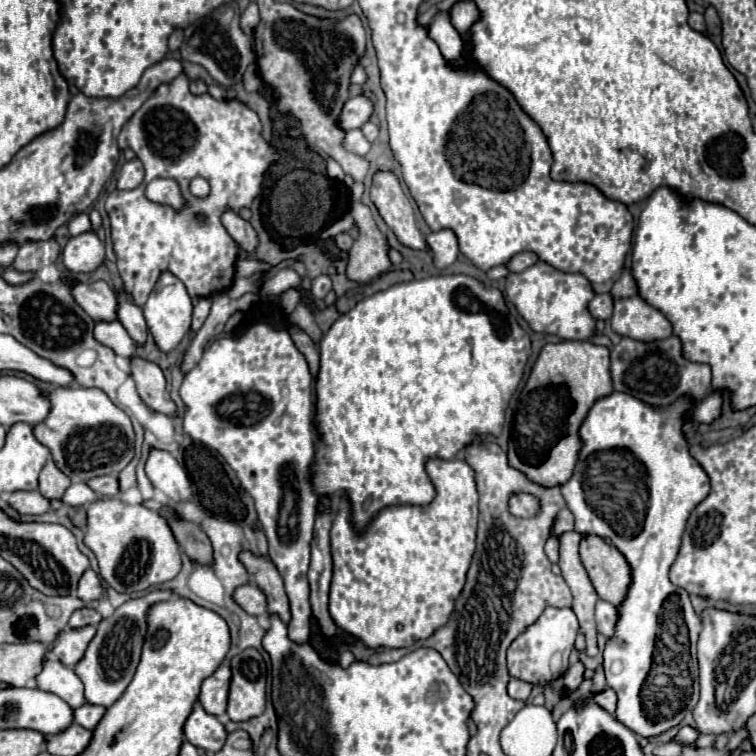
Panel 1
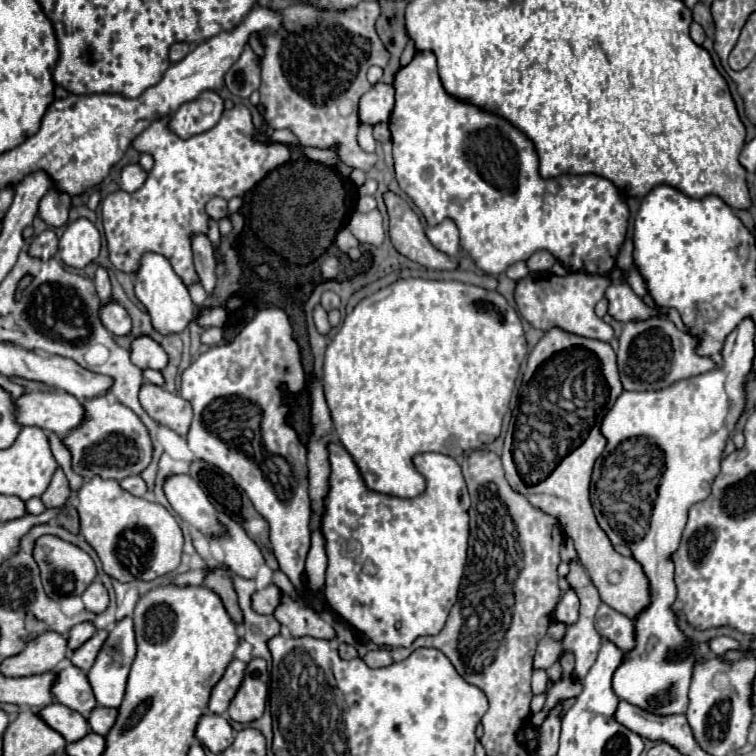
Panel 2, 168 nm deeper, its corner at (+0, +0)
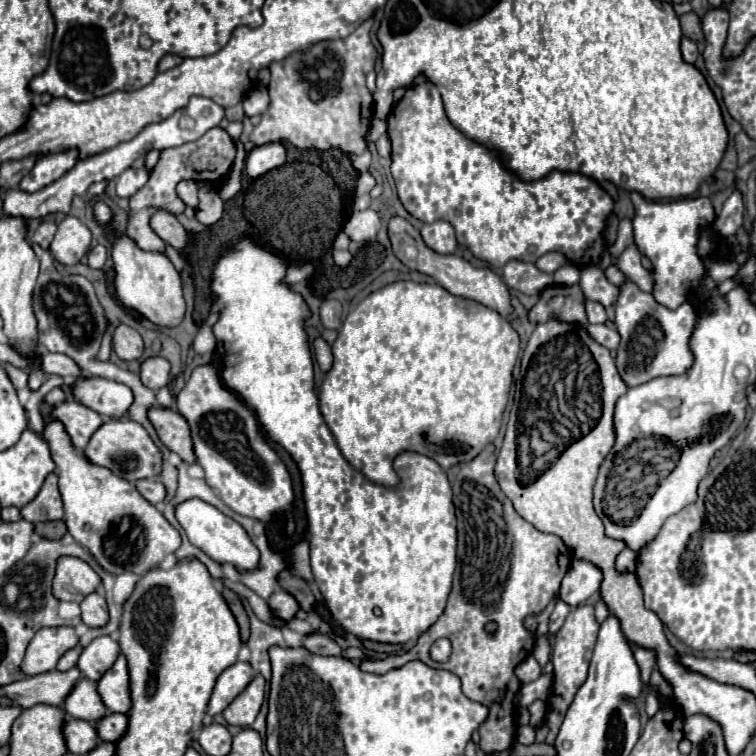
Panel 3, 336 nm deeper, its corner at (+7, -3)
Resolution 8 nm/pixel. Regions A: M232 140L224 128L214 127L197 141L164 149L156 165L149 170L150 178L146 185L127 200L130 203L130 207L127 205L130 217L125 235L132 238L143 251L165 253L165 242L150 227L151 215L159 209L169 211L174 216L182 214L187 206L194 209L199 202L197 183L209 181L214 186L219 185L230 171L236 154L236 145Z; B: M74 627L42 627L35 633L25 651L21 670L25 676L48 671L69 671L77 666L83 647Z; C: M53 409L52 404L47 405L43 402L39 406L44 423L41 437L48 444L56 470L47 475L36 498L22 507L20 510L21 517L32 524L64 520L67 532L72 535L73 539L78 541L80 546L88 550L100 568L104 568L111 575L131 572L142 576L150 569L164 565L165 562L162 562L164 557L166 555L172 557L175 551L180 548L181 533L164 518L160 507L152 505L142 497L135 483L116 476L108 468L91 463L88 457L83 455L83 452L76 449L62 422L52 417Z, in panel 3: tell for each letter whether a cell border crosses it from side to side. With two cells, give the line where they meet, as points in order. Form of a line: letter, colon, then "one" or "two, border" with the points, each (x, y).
A: two, border (197, 182), (192, 179), (182, 179), (175, 187), (175, 193), (187, 205)
B: two, border (78, 644), (70, 648), (57, 661), (56, 669)
C: two, border (56, 472), (58, 490), (62, 501), (63, 519)

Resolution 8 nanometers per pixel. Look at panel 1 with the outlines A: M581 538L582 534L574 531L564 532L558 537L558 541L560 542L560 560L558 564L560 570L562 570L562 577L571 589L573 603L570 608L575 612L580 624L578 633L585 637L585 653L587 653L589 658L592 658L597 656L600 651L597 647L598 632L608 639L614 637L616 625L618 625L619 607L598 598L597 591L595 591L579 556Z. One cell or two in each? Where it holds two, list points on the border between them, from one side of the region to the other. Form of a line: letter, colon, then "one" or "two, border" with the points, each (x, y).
A: two, border (599, 599), (595, 603), (593, 612), (597, 633)

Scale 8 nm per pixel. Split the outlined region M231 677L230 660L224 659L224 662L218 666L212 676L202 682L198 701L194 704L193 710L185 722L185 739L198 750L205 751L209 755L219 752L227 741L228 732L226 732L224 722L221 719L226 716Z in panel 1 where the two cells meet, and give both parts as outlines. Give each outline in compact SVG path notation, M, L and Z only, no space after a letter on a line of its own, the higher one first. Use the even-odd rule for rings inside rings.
M224 659L212 676L202 682L198 697L204 710L221 719L226 716L231 677L230 660Z
M196 701L184 727L185 739L207 754L219 752L227 741L228 732L221 718L209 714Z

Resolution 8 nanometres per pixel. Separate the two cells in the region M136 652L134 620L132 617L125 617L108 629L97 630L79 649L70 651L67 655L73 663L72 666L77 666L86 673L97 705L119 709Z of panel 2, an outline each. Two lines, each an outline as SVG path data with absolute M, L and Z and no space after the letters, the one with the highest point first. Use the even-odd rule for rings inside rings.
M132 617L119 619L107 629L108 635L102 648L99 650L91 669L87 670L87 680L93 689L98 706L117 708L123 701L131 666L137 652L134 620Z
M107 629L97 630L94 636L86 640L82 646L79 646L79 649L68 652L67 655L73 663L72 666L77 666L77 668L87 673L87 670L91 669L91 665L95 662L95 658L102 648L102 644L105 643L107 635Z

